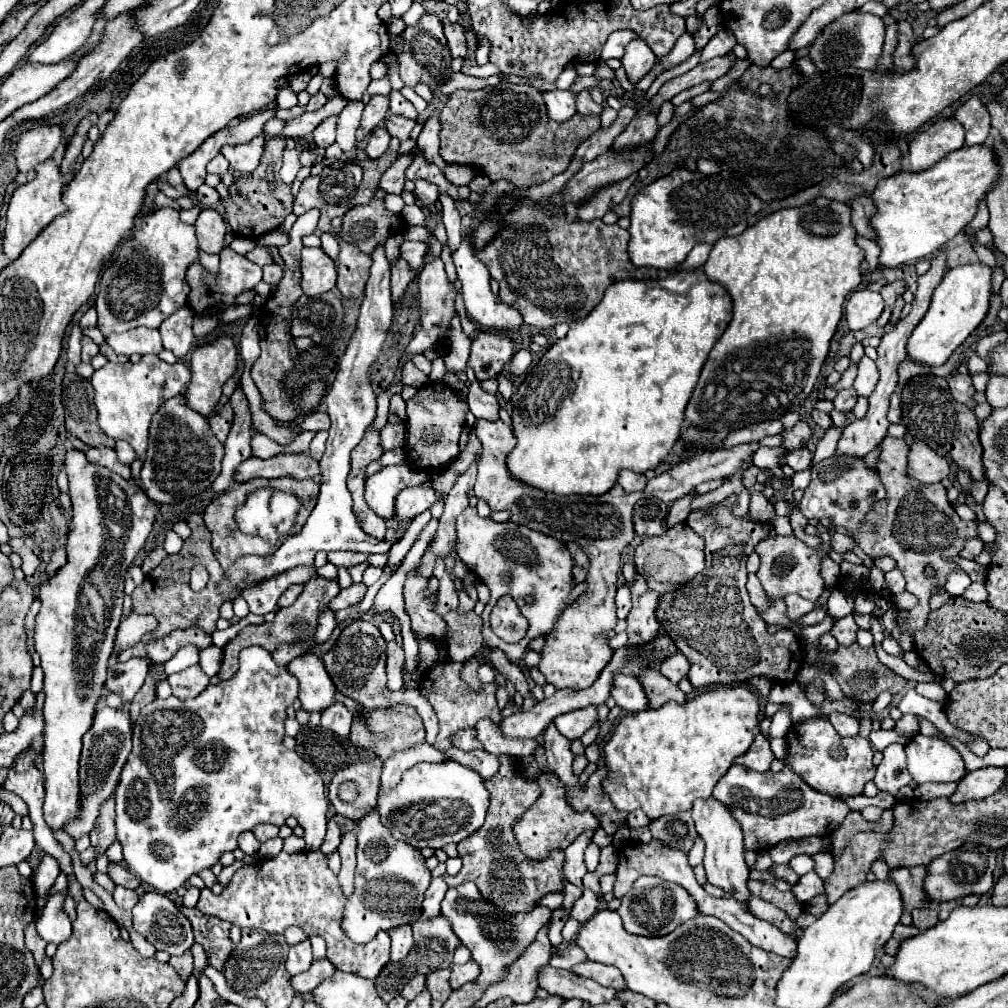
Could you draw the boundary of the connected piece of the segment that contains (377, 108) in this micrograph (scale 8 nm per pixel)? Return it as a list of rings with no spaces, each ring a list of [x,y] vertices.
[[[375,95],[371,97],[371,101],[365,105],[363,117],[361,117],[361,127],[357,129],[357,139],[363,141],[367,135],[371,135],[371,131],[383,123],[383,119],[387,117],[387,109],[389,109],[389,99],[383,95]]]

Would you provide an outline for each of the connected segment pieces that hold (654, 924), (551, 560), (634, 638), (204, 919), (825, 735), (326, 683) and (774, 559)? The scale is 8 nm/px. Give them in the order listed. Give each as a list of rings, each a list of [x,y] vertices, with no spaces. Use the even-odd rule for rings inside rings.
[[[641,877],[633,883],[631,891],[623,897],[617,913],[621,915],[623,927],[629,933],[645,935],[645,937],[661,937],[661,935],[669,935],[685,921],[697,917],[699,911],[695,899],[681,885],[665,881],[661,877]]]
[[[469,507],[465,513],[457,517],[457,555],[461,561],[467,563],[469,571],[481,579],[489,591],[491,591],[491,601],[485,605],[483,611],[483,627],[481,635],[483,641],[489,649],[499,649],[507,655],[509,661],[513,661],[513,655],[525,655],[529,641],[537,637],[545,637],[553,631],[557,619],[563,615],[565,603],[575,587],[573,579],[573,559],[569,551],[565,549],[565,543],[559,539],[553,539],[549,535],[537,533],[529,527],[505,521],[505,523],[495,523],[491,519],[483,519],[477,515],[475,507]],[[501,595],[513,595],[517,601],[521,613],[529,621],[529,633],[518,643],[505,643],[493,635],[489,629],[489,613],[495,605],[495,601]],[[531,595],[533,603],[525,603],[525,597]]]
[[[637,575],[635,585],[631,585],[629,589],[633,595],[633,609],[627,615],[627,623],[629,623],[627,625],[627,633],[629,633],[627,643],[641,645],[641,643],[647,643],[659,629],[659,621],[655,615],[659,595],[647,587],[641,575]]]
[[[181,907],[181,913],[191,921],[193,925],[193,933],[195,933],[195,941],[199,941],[203,945],[203,949],[207,951],[207,963],[211,967],[215,967],[217,971],[225,969],[225,963],[231,957],[233,951],[233,941],[229,939],[229,923],[221,921],[217,917],[205,915],[199,909],[187,909]]]
[[[809,719],[805,723],[793,725],[787,735],[789,741],[789,755],[787,763],[795,769],[801,779],[809,787],[821,793],[837,795],[861,795],[863,785],[873,779],[875,765],[873,765],[873,749],[871,743],[863,737],[841,737],[829,719]]]
[[[307,653],[303,659],[293,659],[289,663],[289,671],[293,671],[301,683],[299,701],[303,701],[305,711],[321,713],[335,703],[337,687],[333,685],[323,661],[315,653]]]
[[[767,537],[763,539],[757,547],[755,547],[755,553],[759,553],[761,557],[761,567],[757,571],[757,575],[763,579],[763,589],[769,597],[769,601],[775,601],[775,599],[785,599],[787,595],[795,593],[803,599],[811,599],[811,601],[817,601],[819,595],[823,593],[825,589],[825,581],[823,577],[819,575],[819,561],[821,561],[821,555],[825,555],[829,551],[827,545],[823,545],[821,549],[809,549],[805,543],[801,543],[797,537]]]

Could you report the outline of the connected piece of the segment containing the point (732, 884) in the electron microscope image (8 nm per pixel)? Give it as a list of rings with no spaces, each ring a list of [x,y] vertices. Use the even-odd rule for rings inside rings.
[[[715,797],[693,801],[691,815],[693,815],[699,837],[705,841],[703,867],[707,871],[709,883],[713,883],[725,891],[733,891],[735,893],[733,897],[745,905],[745,901],[751,893],[747,891],[747,885],[745,885],[749,879],[749,867],[745,865],[745,859],[743,859],[745,847],[743,847],[743,835],[741,835],[739,823],[733,821],[733,817],[729,815],[729,809],[725,809],[723,803],[717,801]]]

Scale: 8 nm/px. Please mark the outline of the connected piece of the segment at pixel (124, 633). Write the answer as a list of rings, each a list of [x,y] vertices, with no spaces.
[[[131,611],[129,617],[125,617],[117,629],[117,637],[115,637],[115,657],[125,651],[127,647],[135,647],[147,633],[157,629],[157,619],[153,615],[141,615]]]

